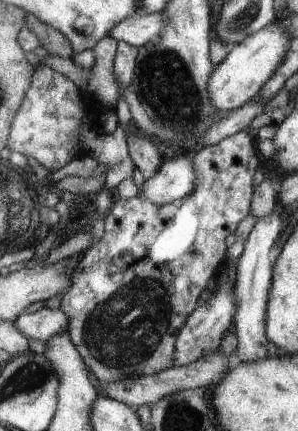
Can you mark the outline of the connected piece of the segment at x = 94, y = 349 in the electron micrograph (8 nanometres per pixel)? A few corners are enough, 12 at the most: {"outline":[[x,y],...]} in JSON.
{"outline":[[249,128],[197,189],[108,210],[60,308],[102,384],[174,367],[253,206]]}

